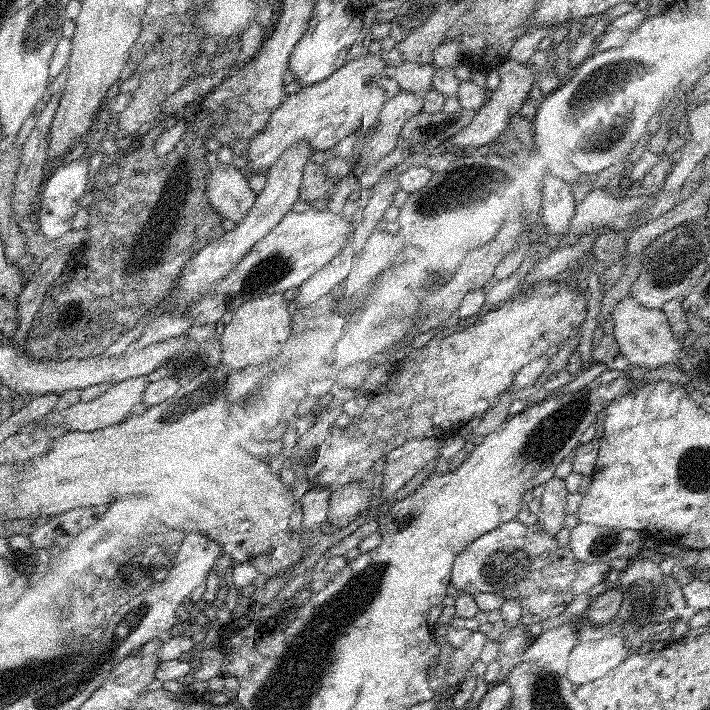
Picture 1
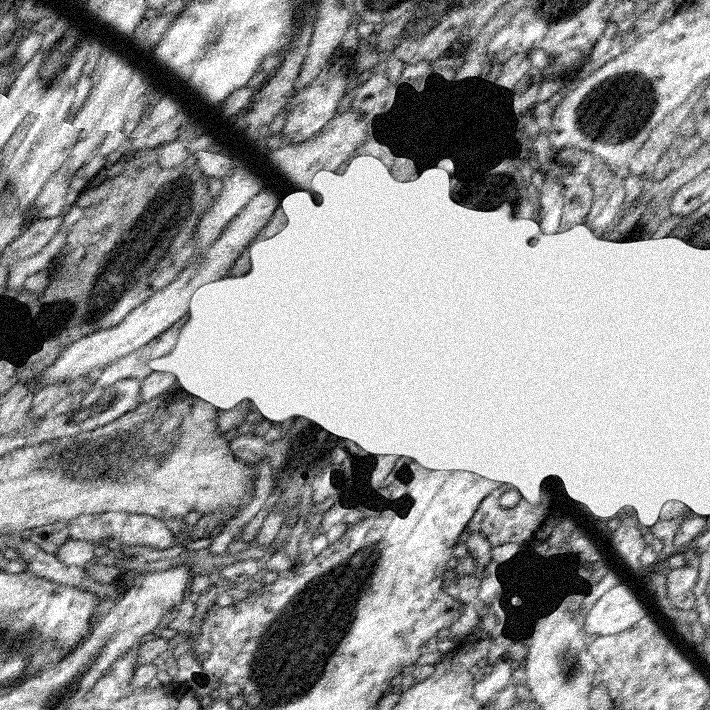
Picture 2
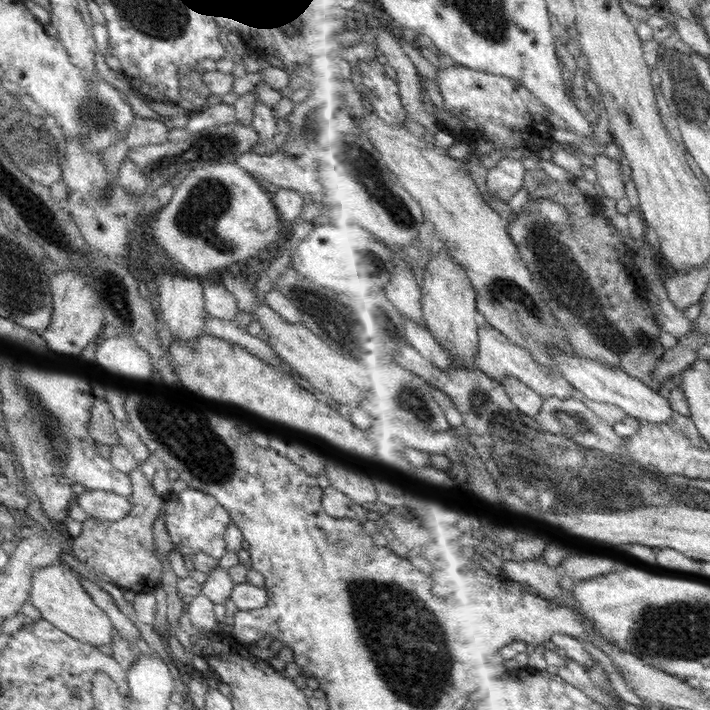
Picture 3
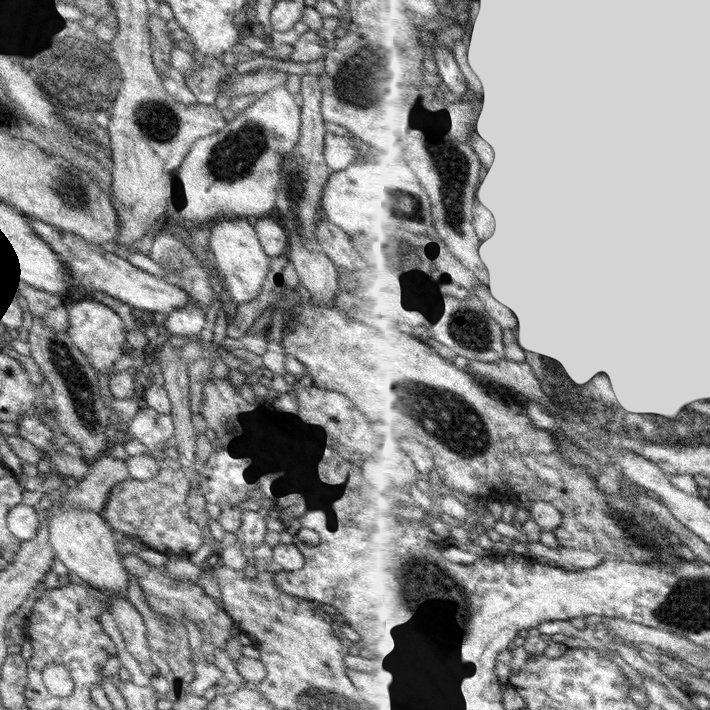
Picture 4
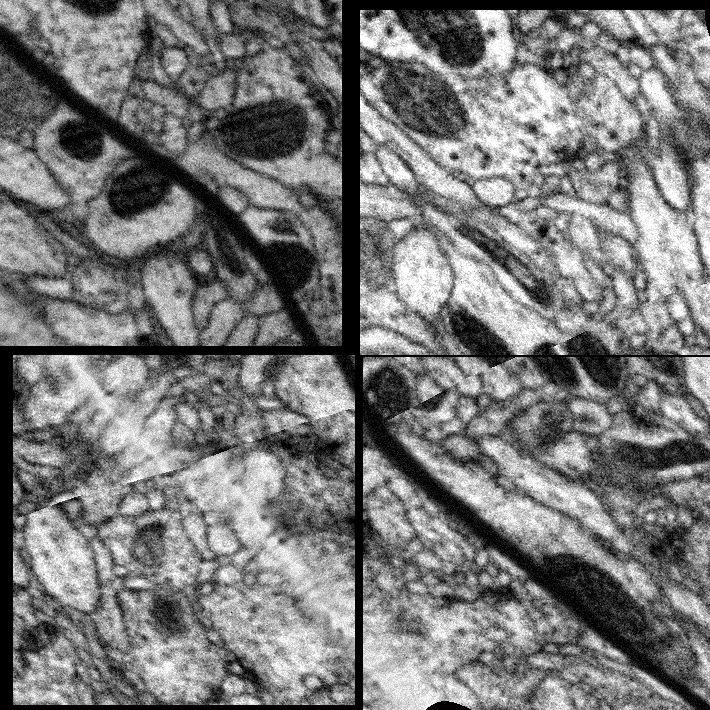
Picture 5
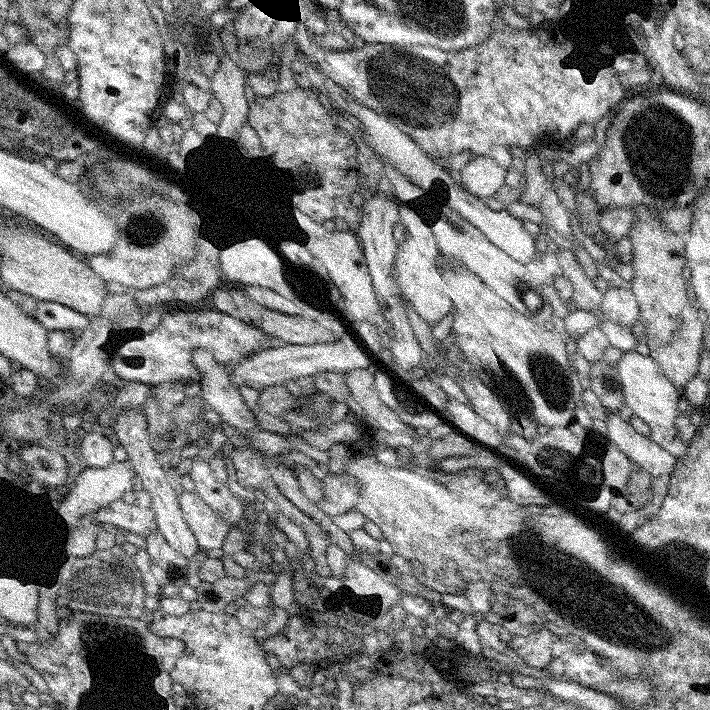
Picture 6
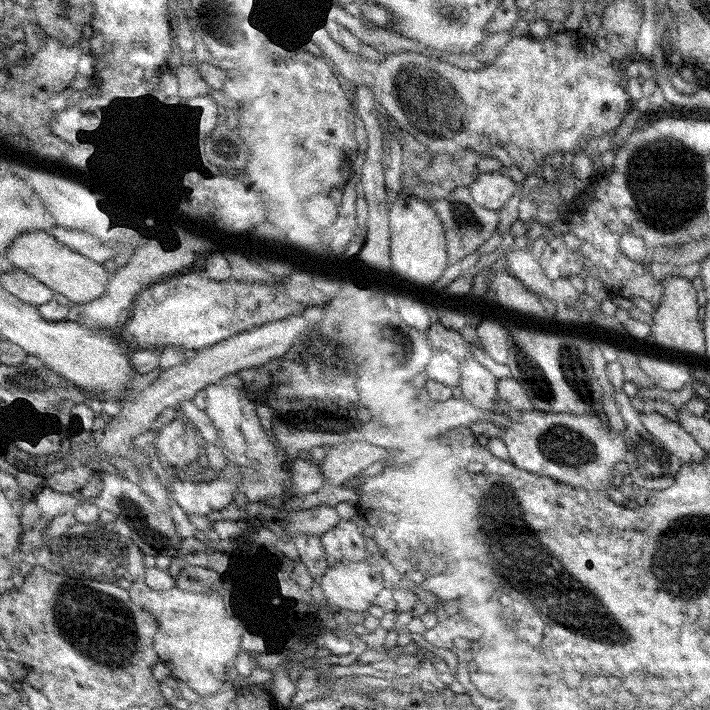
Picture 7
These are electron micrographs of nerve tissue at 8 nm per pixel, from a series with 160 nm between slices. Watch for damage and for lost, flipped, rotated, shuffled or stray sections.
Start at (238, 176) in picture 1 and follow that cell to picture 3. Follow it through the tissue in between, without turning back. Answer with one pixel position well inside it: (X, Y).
(505, 180)

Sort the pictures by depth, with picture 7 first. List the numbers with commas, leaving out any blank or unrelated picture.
7, 6, 5, 4, 3, 2, 1

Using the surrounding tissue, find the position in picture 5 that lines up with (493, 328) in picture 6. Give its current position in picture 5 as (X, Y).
(506, 336)

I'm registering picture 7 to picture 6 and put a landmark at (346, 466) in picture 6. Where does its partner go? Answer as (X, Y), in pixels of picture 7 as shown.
(330, 452)

